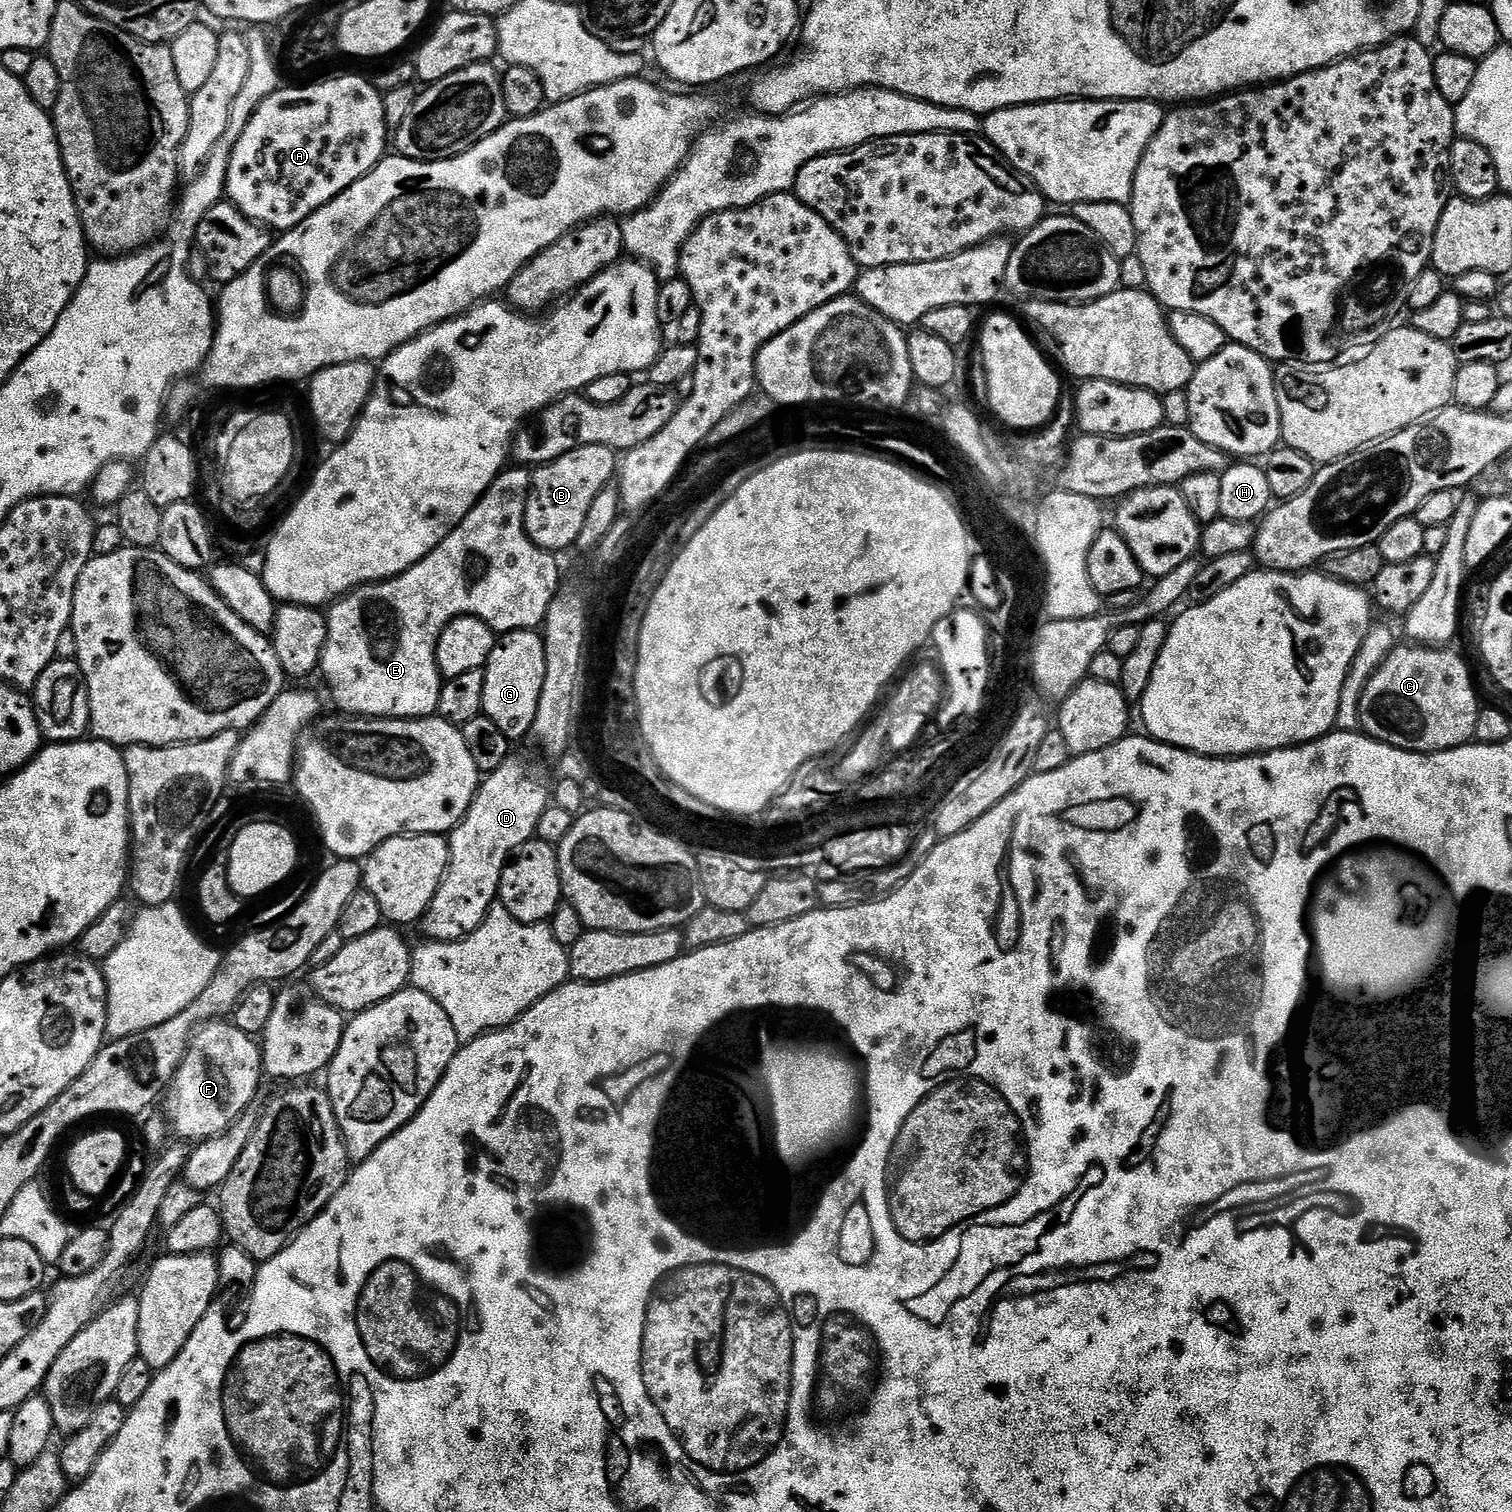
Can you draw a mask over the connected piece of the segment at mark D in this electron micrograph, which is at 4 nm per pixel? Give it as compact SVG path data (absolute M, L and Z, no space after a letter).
M510 758L498 766L498 770L487 773L481 779L480 788L472 800L470 810L464 819L452 829L448 836L448 869L444 880L438 886L430 906L424 912L422 927L428 940L465 940L488 916L488 911L497 903L502 870L513 852L536 835L538 818L550 806L550 788L532 773L532 768L524 760Z

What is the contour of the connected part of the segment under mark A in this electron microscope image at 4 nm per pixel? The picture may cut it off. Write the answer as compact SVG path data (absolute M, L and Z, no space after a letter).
M340 76L305 88L284 86L258 106L246 130L242 130L242 138L232 147L224 190L230 203L246 218L269 230L287 230L310 218L310 214L362 179L384 159L389 148L390 129L385 120L384 97L371 79Z

